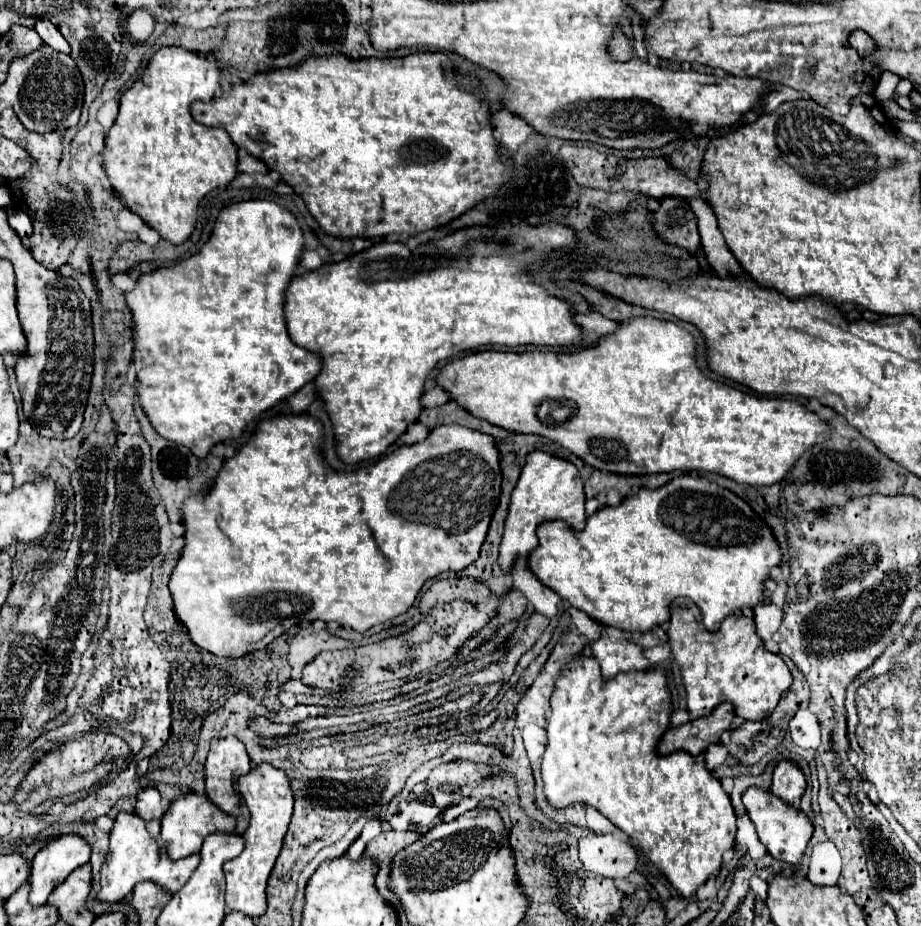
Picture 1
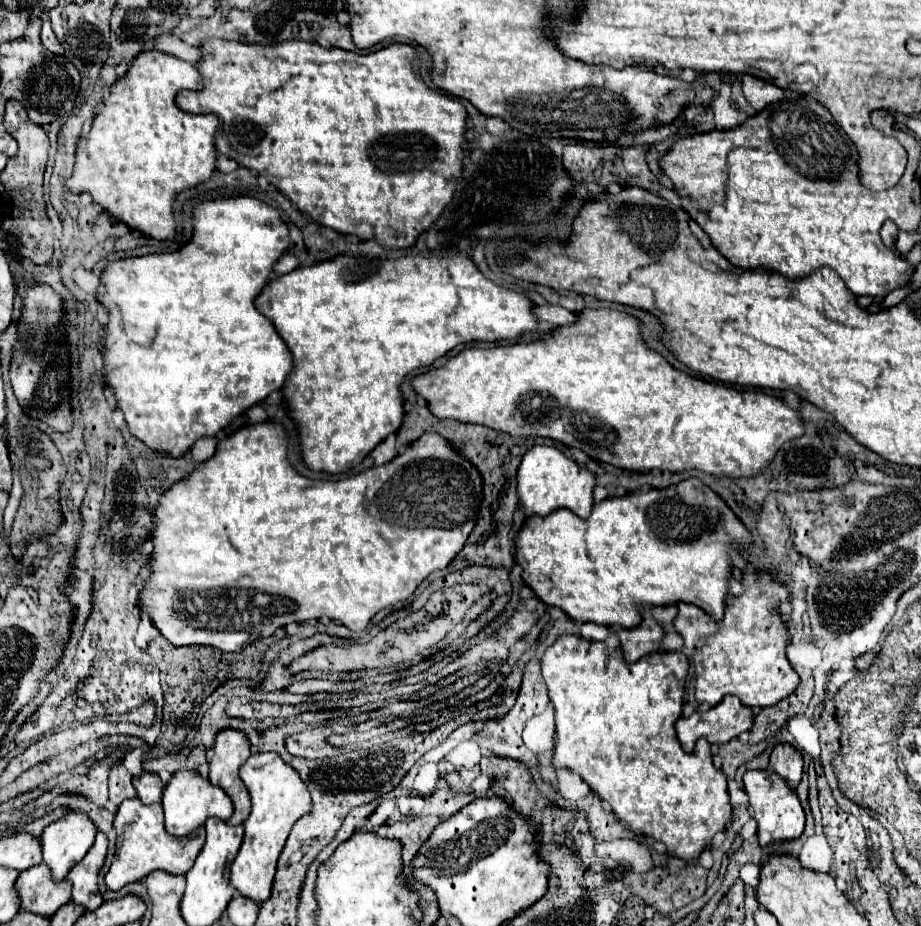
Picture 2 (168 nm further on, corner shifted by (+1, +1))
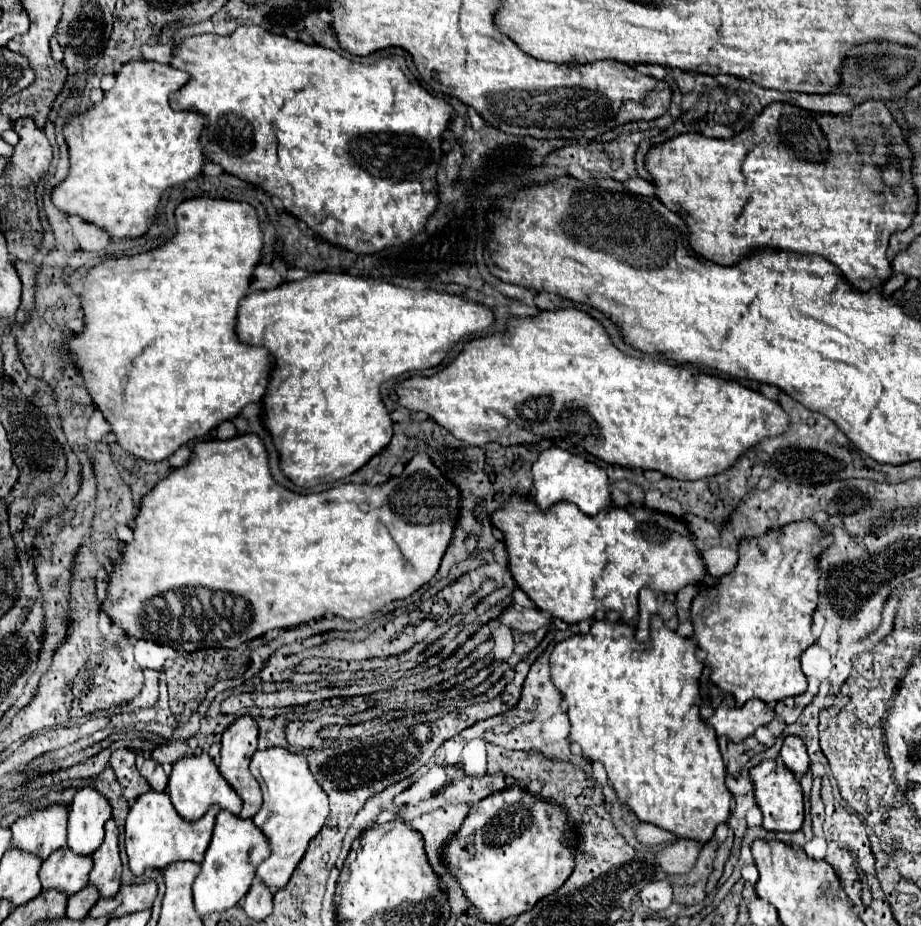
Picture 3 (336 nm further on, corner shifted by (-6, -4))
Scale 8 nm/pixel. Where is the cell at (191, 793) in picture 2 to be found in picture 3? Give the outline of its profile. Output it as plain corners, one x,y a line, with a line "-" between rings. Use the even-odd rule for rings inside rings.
206,752
184,756
184,758
176,760
172,764
172,770
168,776
166,792
170,794
172,804
178,810
178,814
190,822
202,818
202,814
210,808
210,804
218,804
220,808
230,810
232,814
240,814
240,810
242,810
242,798
238,798
236,790
220,776
218,766
214,764
214,760

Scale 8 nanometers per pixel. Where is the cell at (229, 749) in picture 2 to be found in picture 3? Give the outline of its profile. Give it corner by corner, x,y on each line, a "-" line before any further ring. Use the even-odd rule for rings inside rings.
240,716
236,718
222,734
222,750
220,750
220,774
226,778
226,782
230,782
230,786
242,796
244,800
244,806
242,806
242,818
252,818
260,806
262,806
262,790
256,782
256,778
250,774
250,760
252,760
252,754
256,752
256,746
258,746
258,724
252,716

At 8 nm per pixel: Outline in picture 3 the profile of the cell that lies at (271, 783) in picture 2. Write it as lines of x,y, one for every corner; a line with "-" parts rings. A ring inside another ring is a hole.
272,746
258,750
250,762
250,770
264,792
264,804
252,820
266,834
272,846
272,854
258,866
256,878
276,892
288,884
294,868
306,854
310,840
322,830
328,818
328,796
310,774
306,758
292,754
286,748

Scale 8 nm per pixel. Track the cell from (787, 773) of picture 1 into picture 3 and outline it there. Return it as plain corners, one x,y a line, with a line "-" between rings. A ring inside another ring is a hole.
794,734
786,736
786,740
782,744
782,750
780,750
780,758
782,758
784,766
788,766
796,776
802,776
808,770
808,766
810,766
806,746

